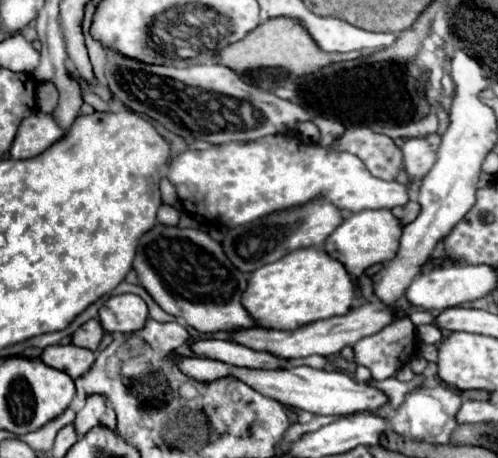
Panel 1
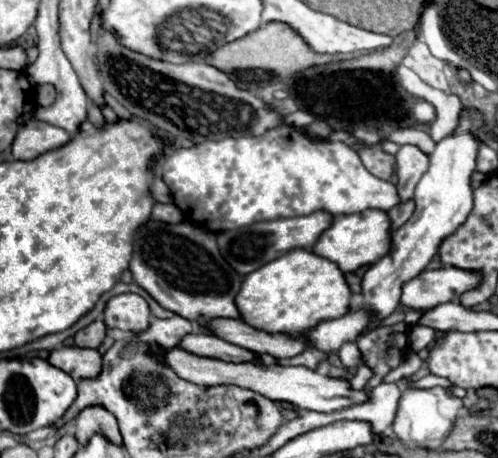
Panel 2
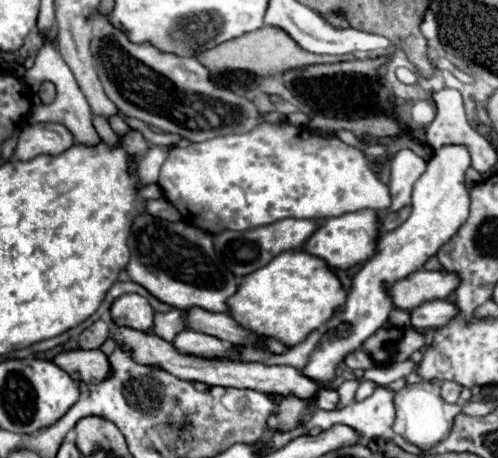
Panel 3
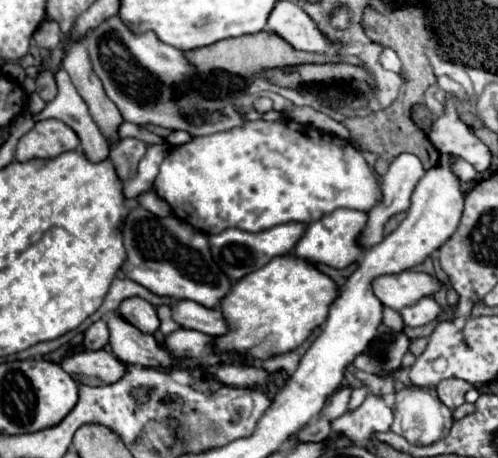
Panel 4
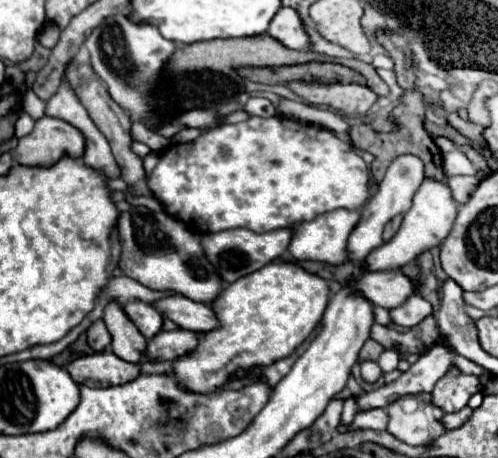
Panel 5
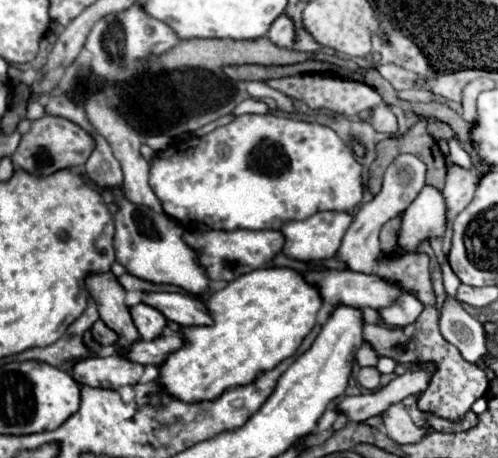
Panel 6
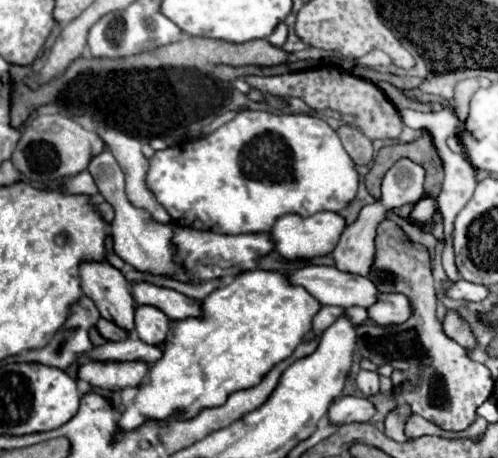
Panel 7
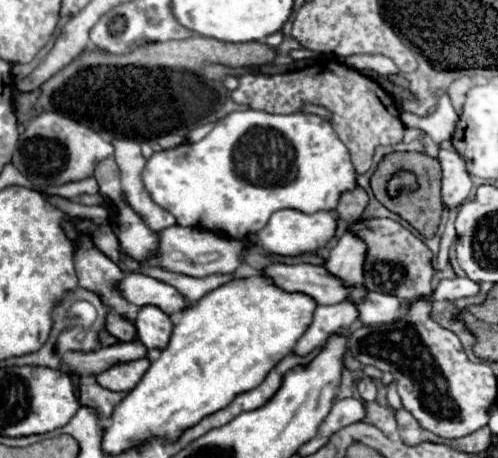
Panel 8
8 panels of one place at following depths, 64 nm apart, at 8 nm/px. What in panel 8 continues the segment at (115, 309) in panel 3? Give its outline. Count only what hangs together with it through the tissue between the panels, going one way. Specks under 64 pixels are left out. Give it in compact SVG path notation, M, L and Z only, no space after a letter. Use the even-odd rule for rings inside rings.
M144 306L138 312L138 318L134 320L138 338L148 350L164 350L168 346L170 334L172 334L172 320L166 312L162 312L156 306Z

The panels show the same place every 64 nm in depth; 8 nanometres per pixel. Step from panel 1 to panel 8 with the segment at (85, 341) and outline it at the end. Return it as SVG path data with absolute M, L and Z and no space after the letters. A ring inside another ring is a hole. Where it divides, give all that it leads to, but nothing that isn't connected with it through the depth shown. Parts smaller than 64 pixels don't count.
M112 312L106 320L106 330L116 336L120 342L132 342L136 338L136 326L130 318L124 318L116 312Z

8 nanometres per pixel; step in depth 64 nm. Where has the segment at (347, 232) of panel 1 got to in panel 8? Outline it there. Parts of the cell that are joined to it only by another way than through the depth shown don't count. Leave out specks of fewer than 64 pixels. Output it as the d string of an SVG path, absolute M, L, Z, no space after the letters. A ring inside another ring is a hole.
M280 210L270 216L268 224L260 232L256 232L254 238L268 252L282 254L282 256L296 256L326 246L328 240L334 236L334 230L336 230L336 218L332 216L332 212L304 214L296 210Z

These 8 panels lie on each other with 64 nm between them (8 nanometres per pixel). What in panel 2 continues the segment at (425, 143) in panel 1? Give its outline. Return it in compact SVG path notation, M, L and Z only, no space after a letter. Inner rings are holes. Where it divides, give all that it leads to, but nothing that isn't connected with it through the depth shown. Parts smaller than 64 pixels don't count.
M410 144L400 146L400 150L396 152L396 176L398 176L396 190L400 202L412 198L414 188L426 170L428 170L428 154Z

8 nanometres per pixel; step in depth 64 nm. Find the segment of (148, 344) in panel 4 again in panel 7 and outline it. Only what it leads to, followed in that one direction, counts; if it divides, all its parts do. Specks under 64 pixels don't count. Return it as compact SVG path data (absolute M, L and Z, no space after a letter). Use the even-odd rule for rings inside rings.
M100 260L80 264L80 288L96 302L104 318L126 330L134 330L134 318L130 312L130 308L134 308L134 300L128 292L128 282L110 262Z

